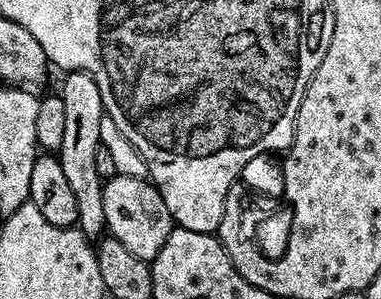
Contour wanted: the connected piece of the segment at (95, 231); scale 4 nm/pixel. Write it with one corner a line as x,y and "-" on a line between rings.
70,71
65,74
62,81
60,96
64,99
64,143
60,143
56,154
60,167
64,167
64,175
76,198
76,215
78,216
79,229
85,237
98,239
107,232
106,220
104,219
104,191
102,190
104,179
96,171
96,151
100,147
100,119
106,116
106,108
100,99
100,87
86,73

